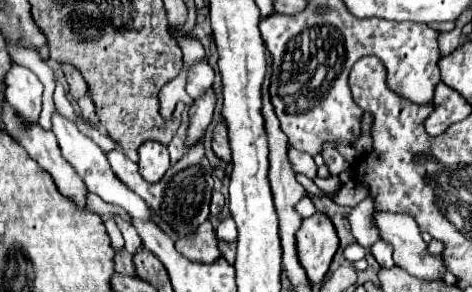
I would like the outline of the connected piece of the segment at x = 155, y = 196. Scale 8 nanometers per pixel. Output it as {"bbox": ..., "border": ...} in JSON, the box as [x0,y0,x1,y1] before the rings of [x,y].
{"bbox":[108,140,212,238],"border":[[[202,140],[196,142],[194,146],[190,146],[190,148],[186,150],[186,154],[184,154],[184,156],[166,172],[166,176],[164,176],[160,182],[156,182],[156,184],[146,182],[146,180],[140,176],[140,172],[138,172],[138,164],[132,162],[132,160],[128,160],[122,150],[112,150],[112,152],[108,154],[108,162],[110,162],[114,174],[116,174],[130,190],[134,190],[136,194],[140,194],[140,196],[148,202],[150,210],[152,210],[160,220],[168,222],[168,224],[172,226],[172,230],[174,230],[180,238],[184,238],[184,236],[194,236],[196,230],[198,230],[198,226],[208,220],[208,216],[210,216],[208,206],[210,206],[210,196],[212,196],[212,166],[210,166],[210,162],[208,162],[208,158],[206,158]]]}

